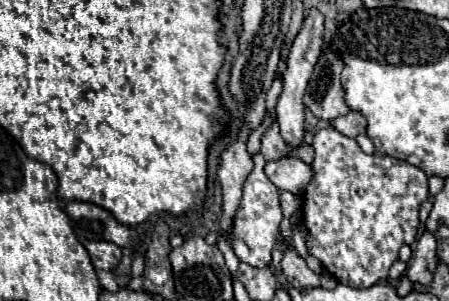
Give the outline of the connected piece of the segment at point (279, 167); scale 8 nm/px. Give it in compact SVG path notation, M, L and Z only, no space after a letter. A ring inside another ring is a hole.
M285 158L285 162L267 162L265 174L279 190L299 194L311 182L313 168L299 158Z

